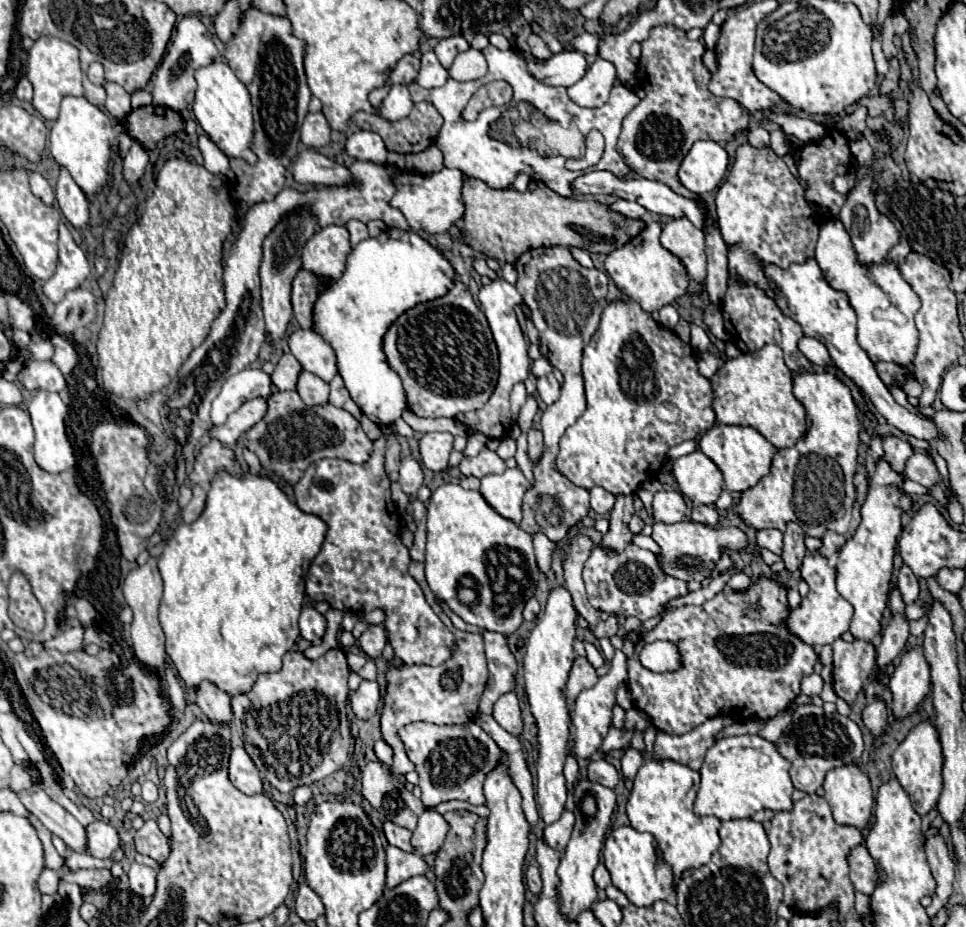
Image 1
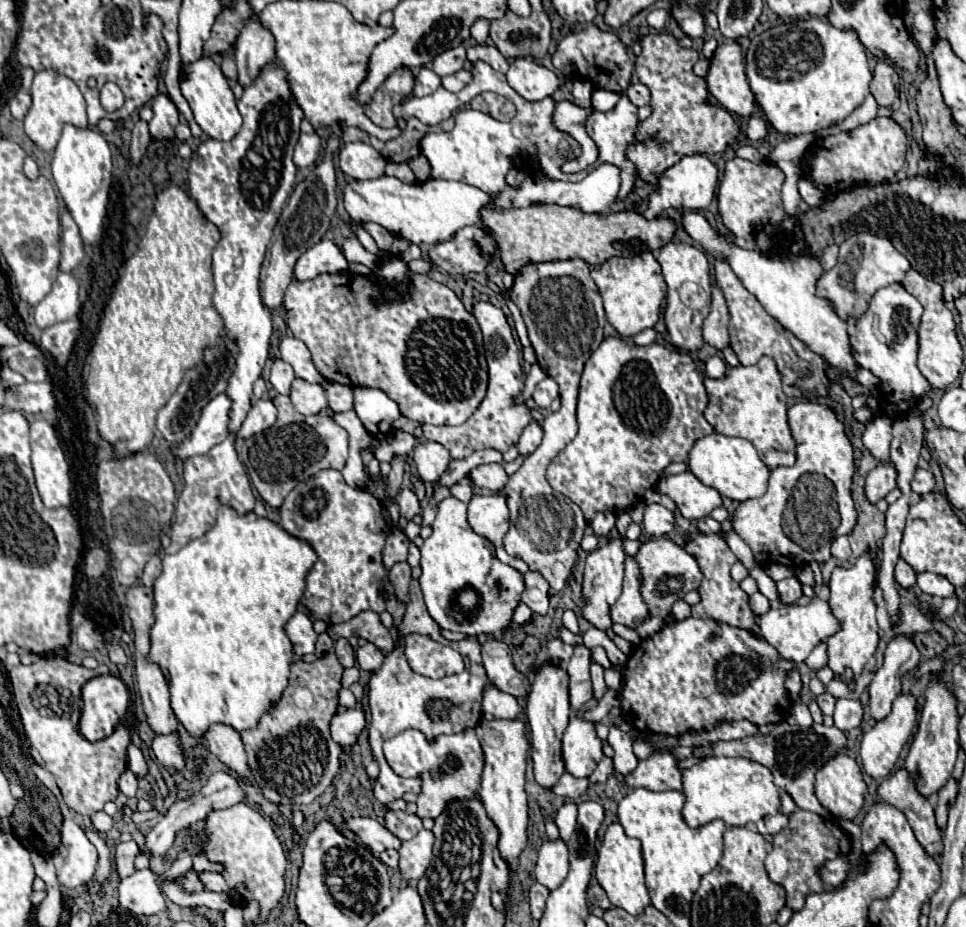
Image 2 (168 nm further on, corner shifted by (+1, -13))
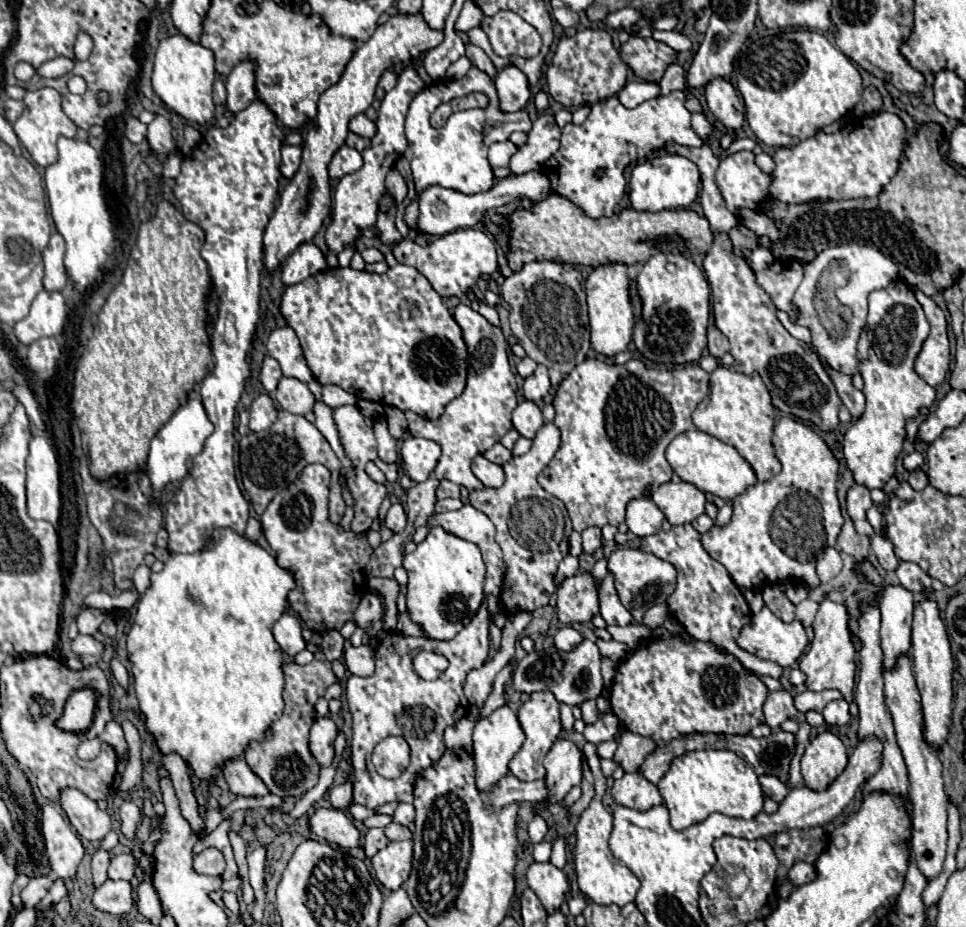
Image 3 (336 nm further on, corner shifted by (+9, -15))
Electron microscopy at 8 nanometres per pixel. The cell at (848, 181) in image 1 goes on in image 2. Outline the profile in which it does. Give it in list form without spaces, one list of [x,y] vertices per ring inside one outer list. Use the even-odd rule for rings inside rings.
[[[801,178],[799,180],[799,194],[801,194],[801,198],[809,204],[809,206],[819,206],[821,202],[823,202],[823,192],[819,192],[809,180],[805,180],[805,178]]]

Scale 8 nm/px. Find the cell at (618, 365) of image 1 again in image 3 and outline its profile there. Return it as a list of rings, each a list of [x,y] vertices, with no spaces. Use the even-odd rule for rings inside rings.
[[[585,358],[555,392],[553,406],[557,412],[555,424],[561,430],[561,448],[539,474],[539,484],[549,494],[563,500],[575,532],[583,532],[589,526],[619,526],[625,520],[625,508],[633,498],[643,496],[647,486],[655,490],[673,476],[673,468],[665,458],[665,448],[675,436],[693,428],[691,414],[709,392],[709,374],[703,372],[699,364],[663,370],[663,376],[651,376],[649,372],[653,370],[637,358],[631,358],[621,366]]]

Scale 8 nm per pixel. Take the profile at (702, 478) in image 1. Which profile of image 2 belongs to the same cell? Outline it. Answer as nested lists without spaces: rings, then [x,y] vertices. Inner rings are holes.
[[[689,470],[677,476],[667,476],[659,482],[661,494],[667,494],[687,520],[699,520],[709,516],[713,508],[721,506],[721,494],[715,488],[699,482]]]

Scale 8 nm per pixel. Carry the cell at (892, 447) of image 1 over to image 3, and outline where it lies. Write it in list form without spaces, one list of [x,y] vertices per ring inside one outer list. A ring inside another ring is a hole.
[[[855,484],[853,488],[849,488],[847,492],[847,512],[851,516],[851,520],[863,520],[865,512],[873,506],[871,494],[867,486]]]

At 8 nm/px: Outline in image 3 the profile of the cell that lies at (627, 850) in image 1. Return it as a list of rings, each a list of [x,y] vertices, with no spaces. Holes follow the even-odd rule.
[[[585,742],[583,752],[587,756],[587,764],[595,776],[595,798],[591,800],[589,808],[581,814],[581,820],[577,824],[577,846],[575,846],[575,872],[577,872],[577,882],[581,892],[597,902],[597,904],[617,904],[617,906],[625,906],[629,902],[635,902],[635,894],[639,890],[639,880],[637,876],[623,866],[619,860],[615,860],[611,848],[609,848],[609,836],[611,836],[611,828],[613,828],[613,816],[603,808],[601,804],[601,796],[605,790],[605,776],[601,774],[599,768],[599,756],[597,756],[597,746],[591,742]]]

